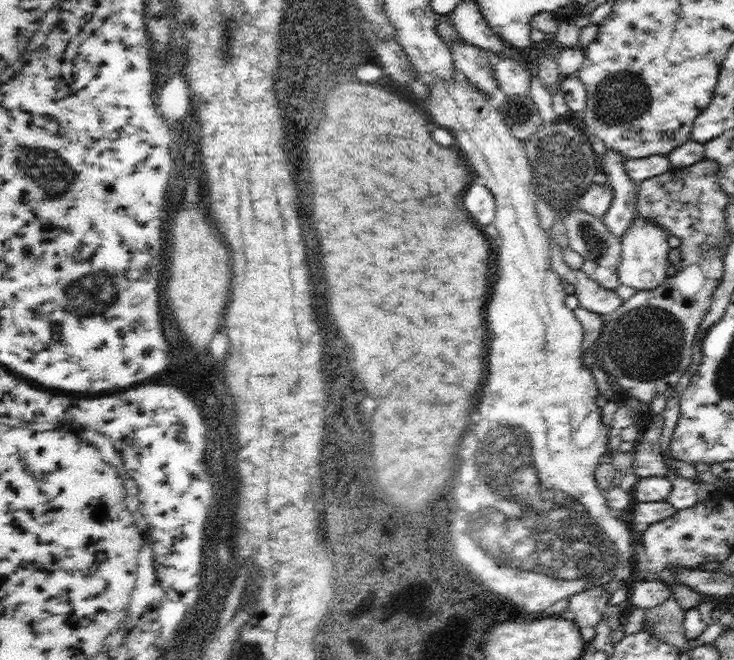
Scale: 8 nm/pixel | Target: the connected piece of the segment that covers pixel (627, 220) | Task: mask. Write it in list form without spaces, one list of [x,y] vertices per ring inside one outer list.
[[[605,148],[605,154],[601,156],[599,164],[601,164],[599,168],[605,174],[609,174],[607,180],[613,190],[613,202],[601,220],[607,224],[607,228],[613,234],[623,236],[629,230],[637,212],[635,208],[637,206],[637,182],[625,172],[625,156],[621,156],[619,152]]]

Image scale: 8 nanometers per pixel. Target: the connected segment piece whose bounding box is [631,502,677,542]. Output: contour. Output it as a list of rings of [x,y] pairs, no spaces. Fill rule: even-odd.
[[[635,502],[633,512],[631,512],[631,532],[633,532],[633,540],[639,542],[639,538],[643,536],[645,528],[649,528],[649,524],[657,524],[669,516],[673,516],[677,510],[671,508],[669,502]]]

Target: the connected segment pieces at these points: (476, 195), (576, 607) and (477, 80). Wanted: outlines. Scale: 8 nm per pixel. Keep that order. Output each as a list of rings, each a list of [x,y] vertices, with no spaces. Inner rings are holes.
[[[477,180],[477,184],[471,184],[467,188],[463,196],[463,204],[475,222],[487,226],[495,220],[495,198],[483,182]]]
[[[609,584],[589,586],[581,592],[571,594],[569,598],[565,598],[565,600],[569,600],[567,610],[573,612],[573,622],[579,628],[597,626],[599,620],[603,620],[605,608],[609,606],[609,598],[611,598],[611,594],[607,594],[607,586]]]
[[[461,38],[449,40],[447,46],[451,50],[453,66],[459,76],[467,78],[469,84],[477,84],[477,88],[481,88],[487,96],[497,90],[495,72],[491,68],[487,50],[483,50],[475,44],[469,44]]]

